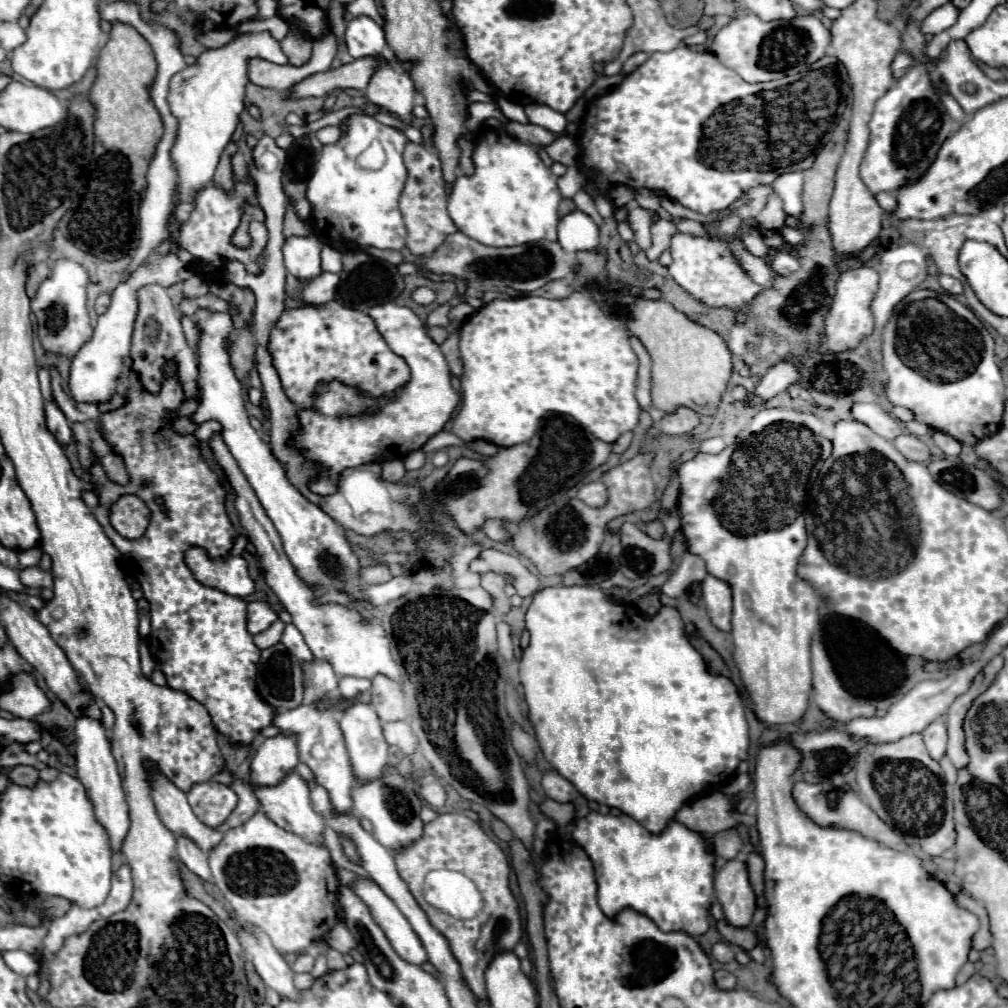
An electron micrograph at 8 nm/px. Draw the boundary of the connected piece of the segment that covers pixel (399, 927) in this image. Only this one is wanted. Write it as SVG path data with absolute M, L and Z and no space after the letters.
M356 877L350 889L360 897L364 905L368 905L372 919L382 927L386 939L394 947L394 951L408 963L422 965L426 961L426 951L418 941L412 925L402 917L400 909L394 901L368 877Z

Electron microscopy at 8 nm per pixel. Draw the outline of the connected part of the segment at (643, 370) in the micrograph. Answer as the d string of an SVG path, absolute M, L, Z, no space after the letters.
M632 337L630 341L632 341L632 349L638 355L638 363L640 363L638 381L636 381L636 399L642 409L650 409L652 405L650 401L650 355L646 353L644 345L636 337Z

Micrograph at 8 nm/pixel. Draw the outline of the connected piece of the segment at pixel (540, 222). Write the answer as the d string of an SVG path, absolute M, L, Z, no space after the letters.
M482 129L482 131L486 133L476 137L476 149L472 153L476 171L470 177L458 177L454 181L452 195L448 199L448 213L456 223L456 227L468 237L472 237L474 241L490 247L514 247L514 245L524 245L540 239L556 241L558 239L556 229L560 223L558 205L562 201L562 195L558 191L556 177L542 163L536 147L522 143L498 129Z

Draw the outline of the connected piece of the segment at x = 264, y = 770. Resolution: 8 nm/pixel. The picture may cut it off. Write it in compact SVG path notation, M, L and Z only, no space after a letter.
M280 733L258 747L250 763L250 783L254 785L276 785L288 771L298 765L296 739L290 733Z

